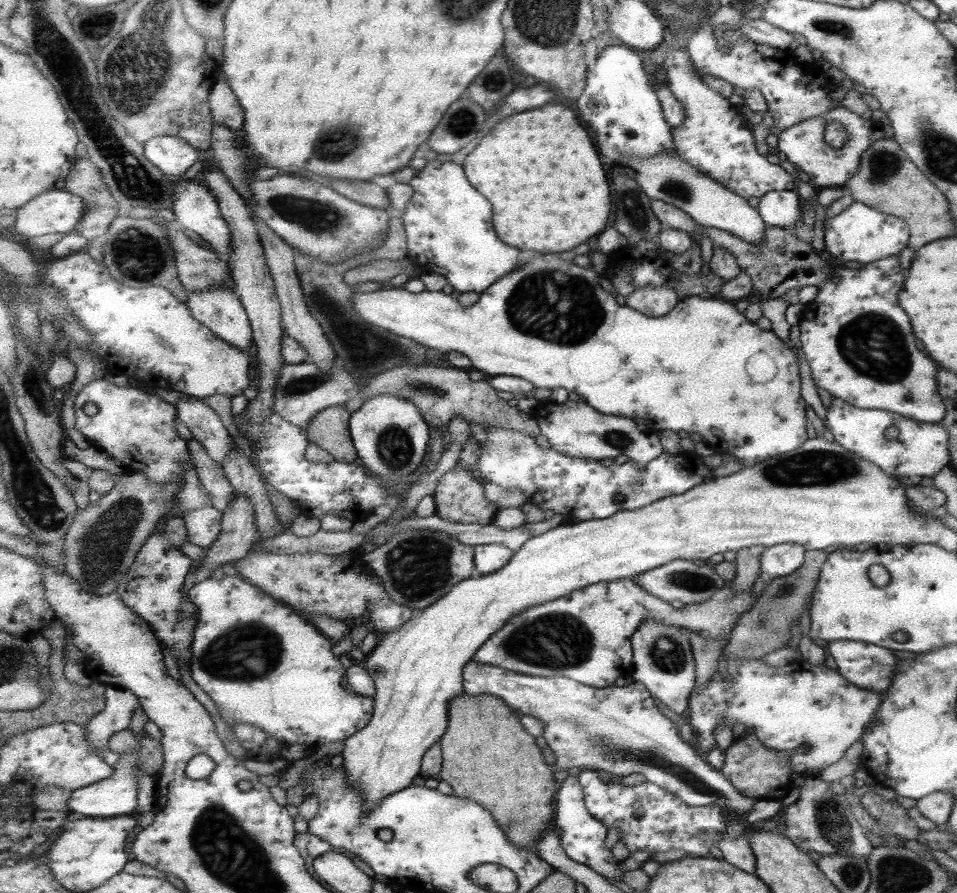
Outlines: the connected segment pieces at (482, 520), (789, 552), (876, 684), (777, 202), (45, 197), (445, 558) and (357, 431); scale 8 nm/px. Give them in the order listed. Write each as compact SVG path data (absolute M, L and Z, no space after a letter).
M457 464L438 480L438 485L433 493L437 505L436 514L445 520L456 523L491 524L499 508L497 503L485 498L484 484L485 482L472 467Z
M781 543L766 547L762 554L762 572L772 578L790 575L801 566L805 549L800 544Z
M831 640L827 643L825 650L829 652L829 656L833 657L836 664L836 671L854 684L857 688L864 691L871 691L882 694L888 684L898 664L898 659L893 655L891 649L875 646L875 644L867 644L867 642L855 642L855 640Z
M771 190L760 197L757 209L769 226L790 232L802 217L801 198L795 190Z
M65 189L51 190L17 209L15 226L21 234L25 234L29 238L57 232L61 232L61 234L73 233L78 224L82 222L85 211L86 204L80 196Z
M422 528L404 530L390 538L384 545L365 552L364 561L373 568L396 603L411 606L419 612L442 599L456 584L471 578L477 570L475 547L463 544L446 532Z
M385 394L367 399L361 409L352 414L350 431L354 437L354 445L358 449L359 462L387 484L407 481L417 468L421 468L421 465L427 462L431 427L419 408L402 396Z

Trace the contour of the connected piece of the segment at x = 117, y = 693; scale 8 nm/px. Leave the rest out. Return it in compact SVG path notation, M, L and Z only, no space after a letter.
M111 685L106 688L106 699L106 707L84 727L87 729L90 743L99 750L107 764L115 767L121 753L109 752L109 739L116 732L129 729L135 711L142 704L132 690Z

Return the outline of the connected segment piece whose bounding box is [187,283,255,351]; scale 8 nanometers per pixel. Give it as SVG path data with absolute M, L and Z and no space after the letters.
M229 283L222 284L213 290L206 290L206 292L189 292L189 294L188 307L199 322L207 325L217 336L222 337L229 344L233 344L243 351L249 349L251 342L255 341L252 322L242 300Z

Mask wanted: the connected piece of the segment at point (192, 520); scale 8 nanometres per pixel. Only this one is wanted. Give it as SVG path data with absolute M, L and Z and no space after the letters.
M213 505L187 512L184 518L189 531L189 540L206 549L213 547L222 531L222 513L222 509Z

